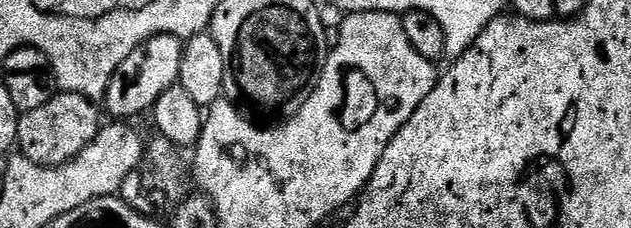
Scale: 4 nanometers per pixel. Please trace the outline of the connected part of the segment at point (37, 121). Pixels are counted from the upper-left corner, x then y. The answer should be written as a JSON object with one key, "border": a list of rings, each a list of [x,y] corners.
{"border":[[[59,91],[52,99],[48,99],[48,103],[44,103],[44,107],[36,107],[32,111],[22,113],[18,118],[18,140],[16,142],[21,156],[32,159],[32,163],[52,166],[63,165],[74,160],[82,154],[84,147],[88,147],[88,143],[96,139],[98,130],[104,124],[103,118],[98,118],[98,109],[99,106],[84,95]]]}

